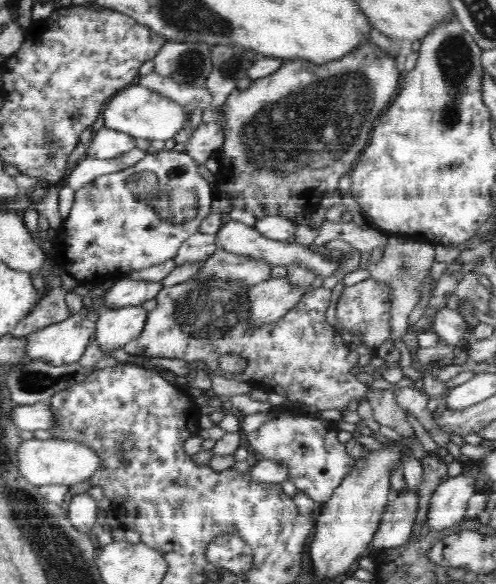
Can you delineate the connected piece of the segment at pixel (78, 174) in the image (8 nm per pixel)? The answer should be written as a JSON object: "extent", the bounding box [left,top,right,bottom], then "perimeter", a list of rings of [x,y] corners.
{"extent":[66,147,147,190],"perimeter":[[[135,147],[133,150],[129,150],[129,152],[125,152],[115,158],[100,159],[87,155],[66,176],[68,185],[77,190],[85,186],[85,184],[89,184],[95,177],[139,162],[145,154],[147,154],[147,151]]]}

